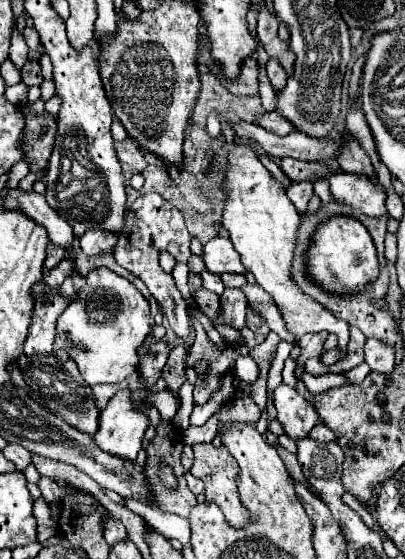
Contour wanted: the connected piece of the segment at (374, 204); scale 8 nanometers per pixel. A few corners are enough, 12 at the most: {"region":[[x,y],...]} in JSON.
{"region":[[362,174],[328,178],[338,202],[368,216],[386,214],[386,190]]}

